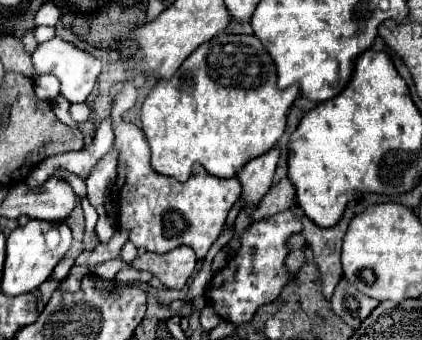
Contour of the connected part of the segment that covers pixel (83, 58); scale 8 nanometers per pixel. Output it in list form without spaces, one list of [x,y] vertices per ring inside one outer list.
[[[53,37],[45,43],[41,43],[33,53],[31,53],[31,61],[35,67],[35,79],[41,75],[55,75],[61,81],[61,95],[69,101],[69,103],[83,103],[87,99],[87,95],[91,93],[97,75],[101,73],[101,61],[95,59],[89,53],[83,53],[81,49],[77,49],[75,45]]]

